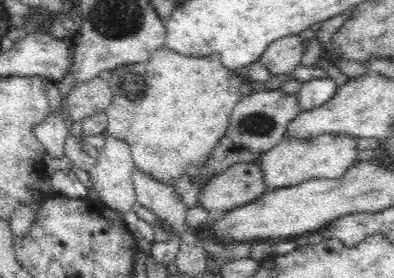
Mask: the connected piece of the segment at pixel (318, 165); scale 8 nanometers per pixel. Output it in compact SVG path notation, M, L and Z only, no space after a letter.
M321 134L314 138L284 137L259 160L267 189L294 186L315 178L337 179L357 160L357 138L347 134Z

